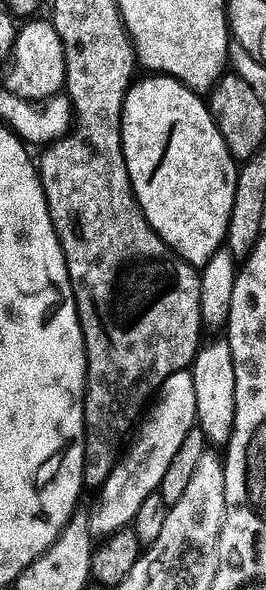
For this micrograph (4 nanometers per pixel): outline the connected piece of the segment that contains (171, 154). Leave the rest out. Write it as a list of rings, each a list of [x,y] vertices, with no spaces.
[[[152,75],[144,77],[141,81],[133,82],[128,89],[128,96],[124,102],[124,116],[122,117],[122,145],[124,146],[124,156],[126,157],[126,169],[130,173],[132,188],[136,194],[136,199],[144,211],[146,221],[158,233],[158,237],[171,247],[181,259],[185,259],[193,265],[205,265],[211,261],[218,251],[225,246],[228,238],[228,226],[230,225],[230,213],[234,213],[234,193],[238,185],[238,163],[232,158],[230,149],[227,148],[226,141],[223,140],[222,133],[216,124],[216,119],[209,111],[209,104],[197,92],[192,91],[186,85],[182,85],[177,79],[169,79],[166,75]]]

